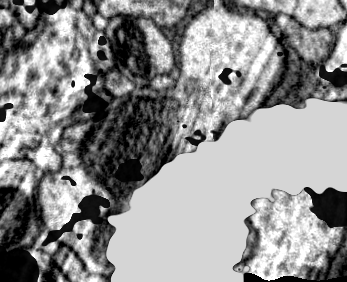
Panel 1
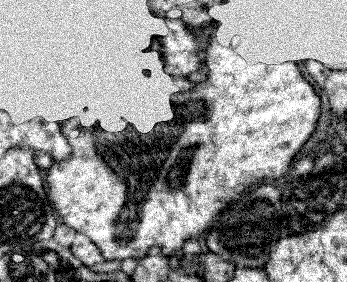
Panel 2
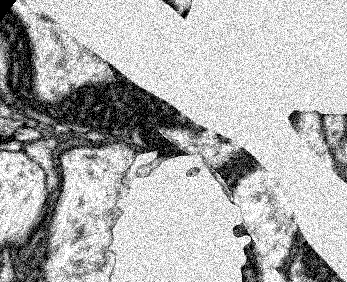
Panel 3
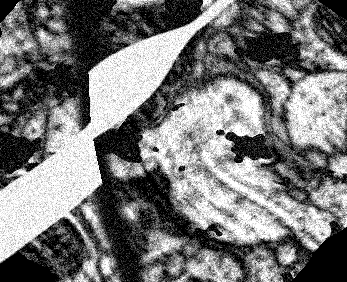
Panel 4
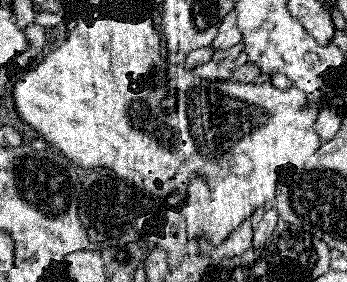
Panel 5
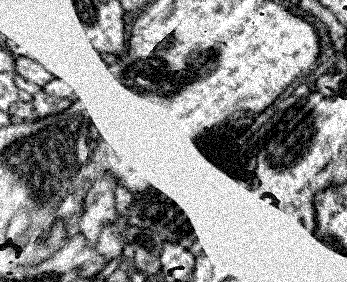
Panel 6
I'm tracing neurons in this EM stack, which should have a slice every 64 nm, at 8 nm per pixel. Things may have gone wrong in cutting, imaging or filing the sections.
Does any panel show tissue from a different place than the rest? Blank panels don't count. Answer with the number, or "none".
none

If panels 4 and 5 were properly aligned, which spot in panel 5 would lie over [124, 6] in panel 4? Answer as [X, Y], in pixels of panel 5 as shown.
[35, 215]

